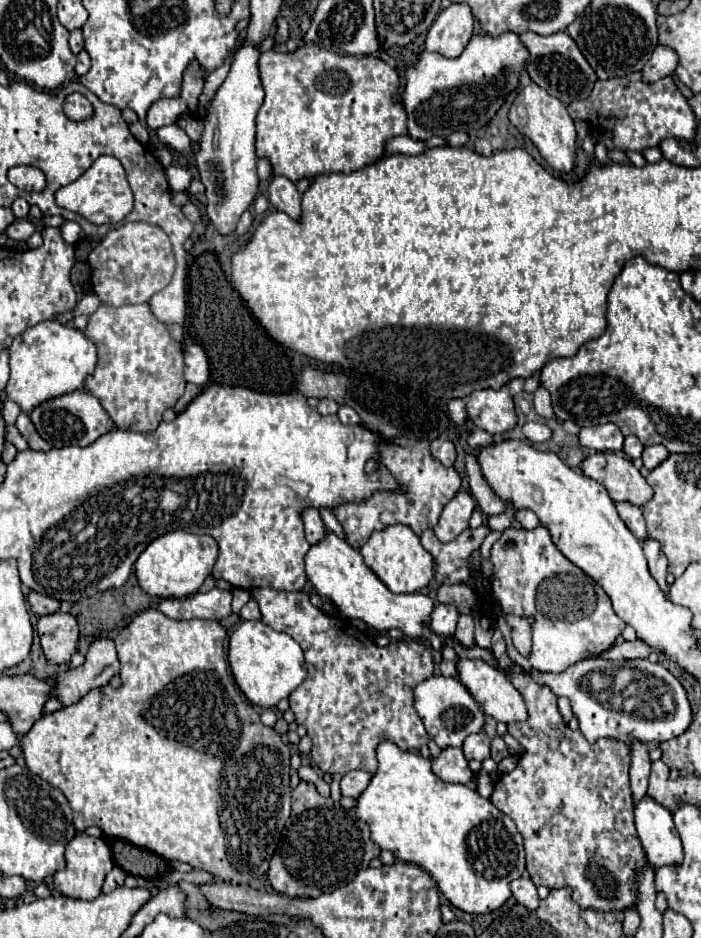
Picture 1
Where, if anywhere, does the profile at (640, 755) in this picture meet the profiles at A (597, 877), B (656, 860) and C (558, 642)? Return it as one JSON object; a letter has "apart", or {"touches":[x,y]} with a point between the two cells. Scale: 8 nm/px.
{"A":{"touches":[628,775]},"B":{"touches":[640,800]},"C":"apart"}

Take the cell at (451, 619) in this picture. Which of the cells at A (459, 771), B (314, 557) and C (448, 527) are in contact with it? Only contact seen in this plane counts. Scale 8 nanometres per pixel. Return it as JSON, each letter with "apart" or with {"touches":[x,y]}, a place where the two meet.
{"A":"apart","B":{"touches":[431,627]},"C":"apart"}

